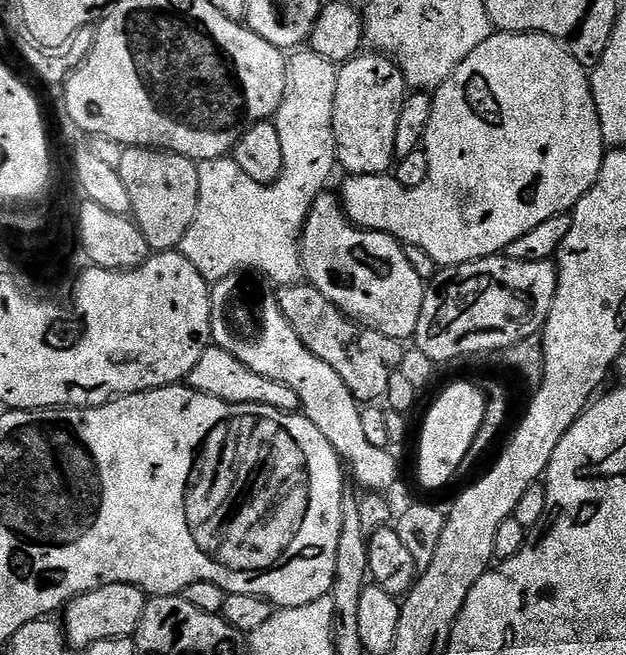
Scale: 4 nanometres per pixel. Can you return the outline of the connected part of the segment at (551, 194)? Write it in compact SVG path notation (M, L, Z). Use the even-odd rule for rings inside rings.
M496 32L486 38L486 42L482 42L482 46L474 50L474 54L470 54L470 58L461 62L454 74L450 74L450 78L442 82L440 88L435 89L422 151L430 162L430 170L426 174L426 182L422 182L422 186L417 188L403 188L394 178L348 176L338 193L345 216L357 228L384 232L403 245L409 244L418 246L418 250L426 250L426 254L430 254L430 258L434 258L438 266L468 264L472 260L503 253L510 246L510 242L514 242L514 238L522 238L522 234L534 230L534 226L546 222L546 218L554 218L563 212L571 213L578 201L596 184L606 155L606 145L598 118L598 106L594 102L589 69L576 61L564 45L549 36L537 32Z

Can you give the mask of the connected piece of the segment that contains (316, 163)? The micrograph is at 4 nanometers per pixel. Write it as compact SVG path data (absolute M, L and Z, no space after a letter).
M308 48L295 51L287 61L286 93L274 117L278 136L283 139L283 170L278 179L273 184L254 182L254 178L246 178L246 174L242 174L242 166L238 166L231 158L199 161L198 210L178 250L190 262L190 266L194 266L194 270L198 270L198 274L202 274L202 278L209 282L241 270L259 274L276 286L295 284L301 279L304 264L300 260L300 235L304 233L308 212L319 201L318 196L338 164L333 110L339 69Z

